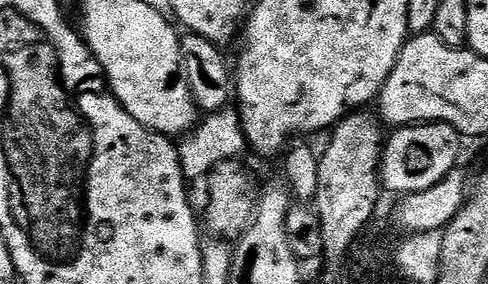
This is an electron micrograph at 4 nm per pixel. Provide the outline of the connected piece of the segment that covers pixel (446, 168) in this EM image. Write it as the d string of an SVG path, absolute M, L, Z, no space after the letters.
M426 122L393 129L387 135L380 156L380 180L383 189L387 193L389 190L390 193L396 194L395 196L403 196L426 192L434 188L434 184L438 184L450 171L457 169L459 162L456 161L460 158L460 142L462 142L461 134L449 122Z

